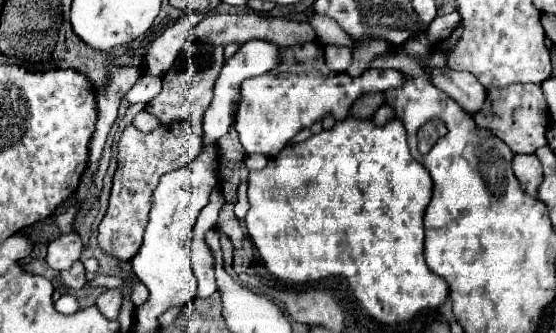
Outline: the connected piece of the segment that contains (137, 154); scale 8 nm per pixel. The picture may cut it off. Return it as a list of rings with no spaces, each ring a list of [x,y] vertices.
[[[186,121],[160,125],[152,133],[142,133],[132,123],[126,125],[118,141],[118,167],[112,179],[110,205],[98,227],[98,245],[106,253],[110,253],[120,261],[124,259],[128,261],[138,253],[148,223],[148,213],[152,207],[154,187],[158,185],[162,175],[178,167],[184,167],[190,159],[198,155],[200,149],[202,149],[202,137],[194,135],[190,123]]]

